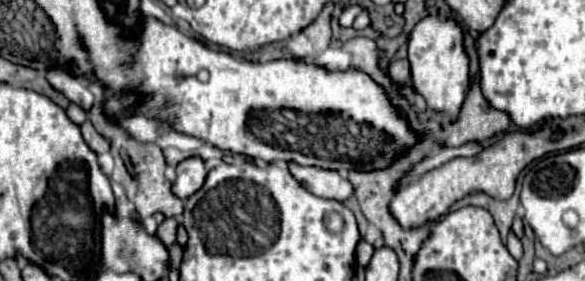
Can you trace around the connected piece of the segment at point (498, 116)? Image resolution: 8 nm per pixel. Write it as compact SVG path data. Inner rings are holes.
M475 80L473 88L467 92L459 120L453 126L449 126L447 146L453 146L453 140L471 140L471 142L487 140L497 132L507 130L509 124L511 120L507 114L491 108L485 102L485 98L481 96L479 84Z

